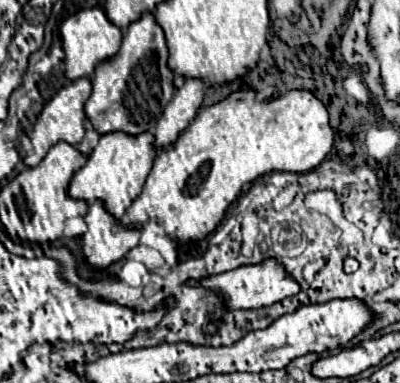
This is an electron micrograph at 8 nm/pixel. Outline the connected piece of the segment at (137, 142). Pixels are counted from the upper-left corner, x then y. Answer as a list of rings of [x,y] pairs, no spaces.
[[[125,133],[103,135],[93,155],[73,175],[69,185],[69,197],[83,199],[87,203],[99,199],[103,201],[103,207],[111,215],[115,215],[115,219],[121,219],[129,209],[129,205],[139,197],[139,191],[143,189],[147,173],[153,167],[153,161],[155,161],[155,149],[153,149],[151,133],[143,133],[139,137],[129,137]]]

